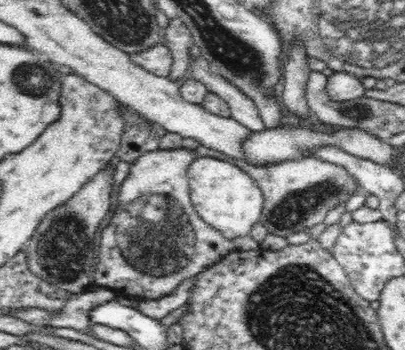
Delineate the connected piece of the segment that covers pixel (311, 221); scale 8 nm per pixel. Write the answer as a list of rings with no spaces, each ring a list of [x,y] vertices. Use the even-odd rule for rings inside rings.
[[[201,145],[194,149],[199,157],[212,157],[227,161],[246,171],[258,184],[264,196],[263,211],[260,223],[268,233],[288,237],[299,231],[307,231],[314,225],[324,221],[328,211],[340,203],[347,203],[348,197],[361,191],[359,183],[350,176],[344,167],[327,163],[316,156],[300,157],[297,160],[287,160],[270,166],[250,164],[245,160],[229,158],[220,151],[214,151]]]

